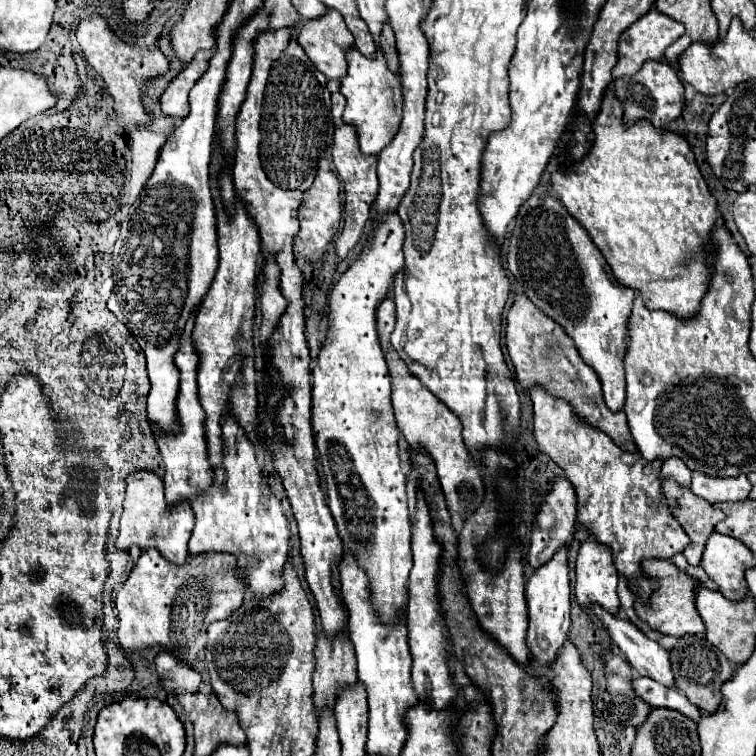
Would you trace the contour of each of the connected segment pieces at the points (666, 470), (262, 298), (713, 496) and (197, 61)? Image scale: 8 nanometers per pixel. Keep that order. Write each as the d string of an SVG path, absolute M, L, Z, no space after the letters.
M669 458L669 462L663 462L661 466L661 480L675 480L679 486L689 486L691 482L691 472L683 462L677 462L677 458Z
M267 260L263 264L263 284L261 284L261 292L259 292L259 302L261 302L261 328L259 328L259 342L261 346L265 346L269 334L273 332L273 326L279 322L281 314L285 312L285 298L279 292L277 286L277 278L281 276L281 272L277 270L277 264L271 260Z
M693 474L691 492L699 498L705 498L707 502L735 502L735 500L747 500L751 492L751 484L747 476L741 478L709 478L705 474Z
M213 50L197 52L195 58L189 62L187 68L183 68L167 86L167 90L161 96L161 110L165 116L171 118L185 118L189 114L189 90L193 84L207 72L209 60L213 58Z

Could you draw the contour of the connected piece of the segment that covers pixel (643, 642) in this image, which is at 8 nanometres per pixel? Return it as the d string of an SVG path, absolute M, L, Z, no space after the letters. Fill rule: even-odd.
M591 606L589 610L595 618L599 618L603 622L603 626L611 634L613 644L621 650L625 660L631 664L631 668L639 676L647 676L663 686L675 688L669 652L665 648L661 648L657 642L649 640L629 620L621 620L619 616L611 616L609 612L605 612L603 608L597 608L597 606Z

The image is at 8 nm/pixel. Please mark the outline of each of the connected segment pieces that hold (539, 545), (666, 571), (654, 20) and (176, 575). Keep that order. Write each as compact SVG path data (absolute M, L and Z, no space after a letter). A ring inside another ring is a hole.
M559 476L553 480L549 494L545 496L535 520L533 520L533 530L531 530L531 544L529 544L529 554L527 554L527 562L531 568L539 568L543 566L561 546L571 542L571 534L573 534L573 526L575 526L575 516L577 516L577 508L575 508L575 494L573 494L573 486L567 478Z
M645 560L643 572L645 572L645 576L659 580L661 588L655 592L655 596L651 598L649 604L643 604L641 600L637 600L637 604L635 604L637 616L641 620L645 620L651 626L651 630L657 630L661 634L669 634L669 636L677 636L677 638L681 638L685 634L701 634L705 630L705 624L695 608L695 596L697 596L697 588L701 582L697 578L685 574L683 570L679 570L669 560Z
M651 8L645 16L641 16L635 24L631 24L619 38L619 60L613 68L613 78L619 78L619 76L631 76L635 74L645 62L649 60L663 60L665 56L665 50L685 32L683 24L661 14L659 10Z
M155 548L141 552L137 564L133 566L125 586L117 592L117 618L119 618L119 642L125 650L143 650L151 646L161 646L167 652L173 652L177 658L197 658L205 650L205 630L211 622L227 618L235 612L247 592L245 578L237 566L237 558L229 552L207 552L197 558L189 558L185 564L177 566L165 560Z

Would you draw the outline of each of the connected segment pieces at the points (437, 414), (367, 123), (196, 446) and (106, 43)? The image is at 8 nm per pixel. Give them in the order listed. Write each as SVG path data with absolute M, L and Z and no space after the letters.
M385 298L379 304L377 310L377 332L381 340L381 348L385 352L387 364L389 364L389 374L391 374L391 400L393 400L393 412L399 430L403 432L405 440L409 442L411 448L425 450L437 468L437 480L441 486L441 492L445 494L445 502L451 514L457 514L461 518L471 516L483 502L485 498L485 486L481 472L477 470L477 464L469 450L465 448L463 436L461 436L461 420L435 396L427 386L415 378L405 362L399 358L395 348L389 342L389 336L395 328L395 302L391 298Z
M377 46L375 60L365 58L357 50L349 50L347 62L349 62L349 70L347 70L347 76L341 80L341 94L347 98L343 120L355 126L361 152L379 156L379 152L393 140L393 136L399 130L401 112L403 112L403 96L401 96L399 78L387 68L385 56L379 46Z
M193 310L193 314L189 316L187 324L185 324L185 330L179 338L179 350L175 354L175 366L179 368L179 394L177 394L177 420L181 424L181 428L177 432L163 432L161 428L157 426L151 426L153 428L153 436L157 440L157 446L161 450L161 456L163 456L163 462L165 462L165 476L163 476L163 482L165 482L165 498L169 504L177 504L181 500L191 500L193 494L199 494L203 490L209 488L209 482L211 482L211 464L207 460L207 438L205 438L205 410L201 408L199 404L199 396L197 396L197 368L199 368L199 354L193 346L193 324L195 324L195 314L197 310Z
M91 14L89 18L81 20L77 28L77 40L83 48L83 54L87 62L93 66L93 70L105 80L109 94L113 96L113 108L117 114L117 124L123 130L129 130L129 126L147 126L151 122L151 114L143 104L143 92L145 82L151 78L159 78L167 74L169 60L161 54L161 50L149 50L139 48L135 44L125 44L117 36L111 34L107 28L107 22L99 14Z

